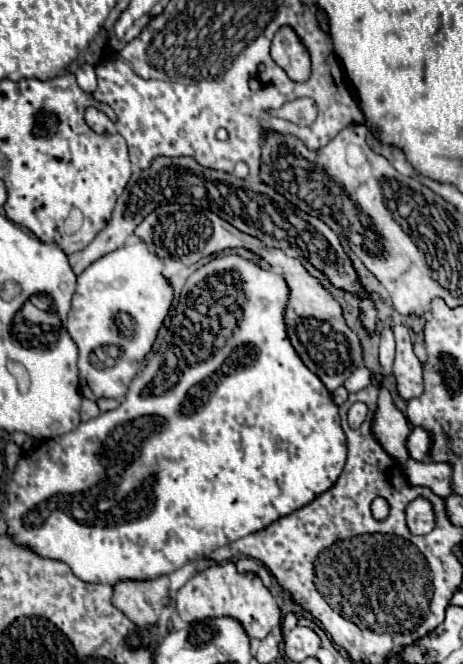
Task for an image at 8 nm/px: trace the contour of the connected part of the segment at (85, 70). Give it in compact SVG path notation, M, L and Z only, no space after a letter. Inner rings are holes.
M85 63L85 65L77 67L75 77L77 77L77 83L79 83L79 87L81 87L83 91L93 93L93 91L97 89L97 77L95 77L93 65L87 65L87 63Z

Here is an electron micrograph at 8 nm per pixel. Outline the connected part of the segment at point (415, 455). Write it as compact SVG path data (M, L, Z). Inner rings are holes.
M415 427L407 439L409 455L416 461L424 461L431 453L431 435L423 431L423 427Z

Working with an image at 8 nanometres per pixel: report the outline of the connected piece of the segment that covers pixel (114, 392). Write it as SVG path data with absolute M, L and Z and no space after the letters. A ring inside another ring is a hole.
M137 241L133 245L123 245L107 255L103 259L97 259L91 263L79 277L77 277L77 289L73 293L73 303L69 311L69 335L79 347L79 371L81 377L87 381L89 389L95 397L111 397L111 399L123 399L127 393L127 387L131 379L137 375L135 359L143 359L157 339L157 333L169 315L169 307L173 301L173 287L163 277L163 261L147 249L143 241ZM117 345L121 349L117 359L105 357L105 347Z

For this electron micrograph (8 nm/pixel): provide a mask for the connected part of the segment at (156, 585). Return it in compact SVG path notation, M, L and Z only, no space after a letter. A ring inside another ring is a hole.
M165 575L151 581L119 581L113 587L113 605L137 627L155 627L169 603L169 579Z

